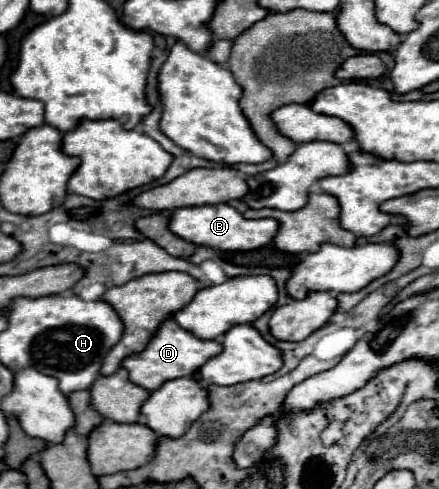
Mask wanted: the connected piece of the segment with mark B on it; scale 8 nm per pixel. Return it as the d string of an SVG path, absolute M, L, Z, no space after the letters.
M216 204L216 206L178 208L170 214L168 228L178 238L184 238L186 242L192 242L198 246L208 246L208 248L222 250L222 252L248 252L248 250L256 250L256 248L270 244L278 230L278 222L272 218L246 220L236 208L228 204Z

